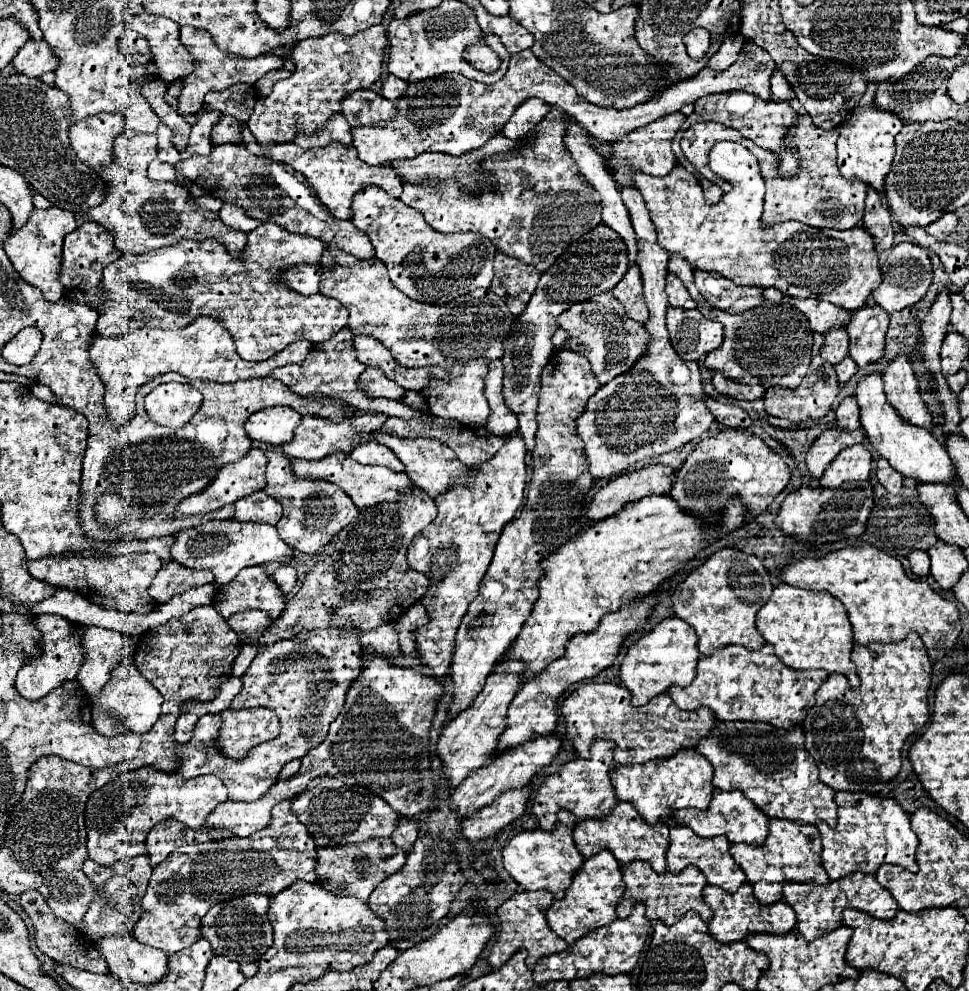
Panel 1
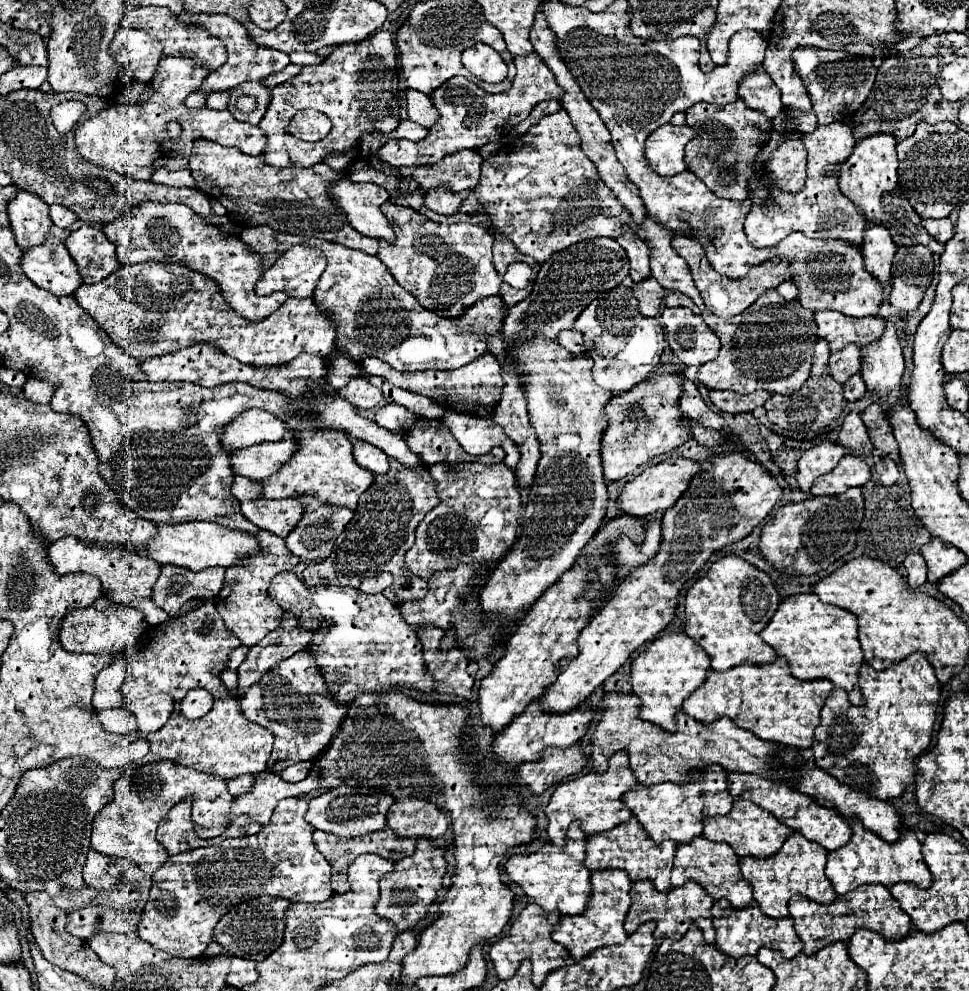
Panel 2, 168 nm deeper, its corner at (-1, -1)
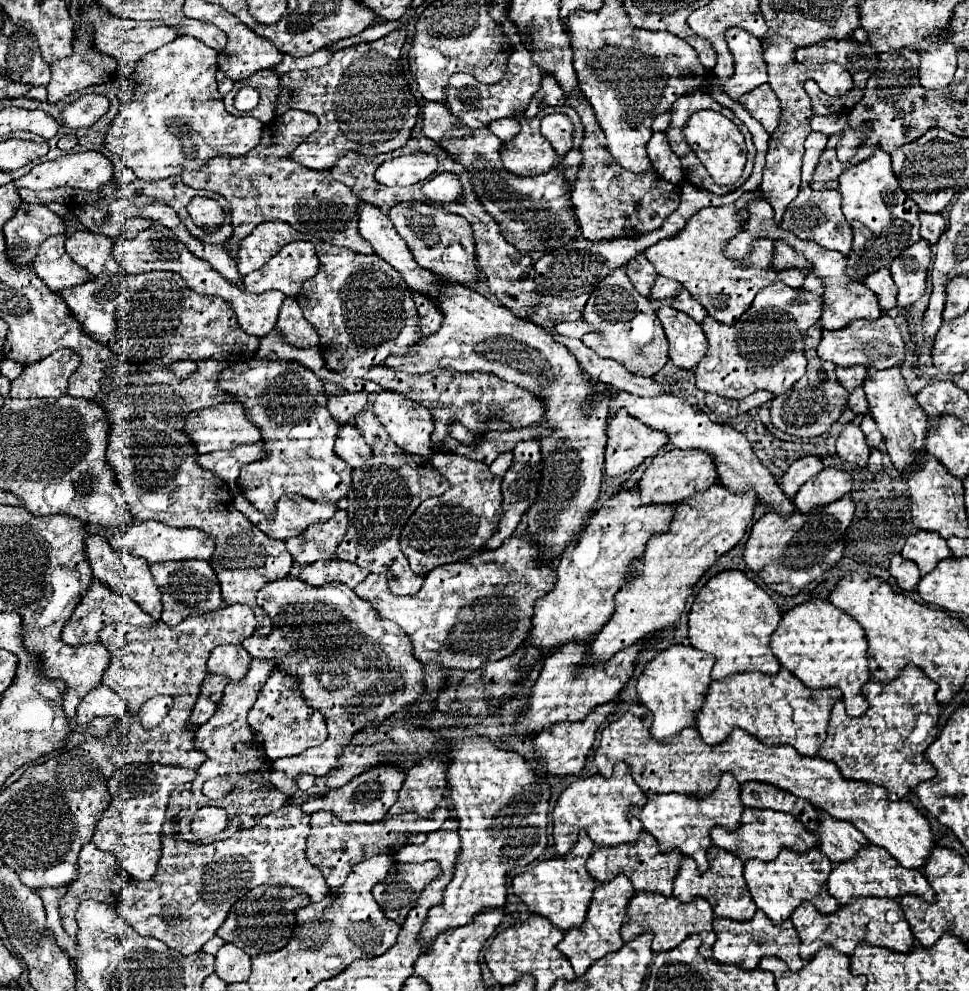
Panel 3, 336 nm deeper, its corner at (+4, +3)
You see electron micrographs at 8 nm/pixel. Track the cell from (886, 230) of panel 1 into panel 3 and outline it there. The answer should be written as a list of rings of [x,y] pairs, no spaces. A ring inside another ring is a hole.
[[[881,268],[873,274],[867,274],[865,280],[863,280],[871,292],[877,294],[879,298],[879,304],[881,304],[881,310],[887,310],[887,308],[893,308],[897,306],[897,286],[889,274],[889,268]]]

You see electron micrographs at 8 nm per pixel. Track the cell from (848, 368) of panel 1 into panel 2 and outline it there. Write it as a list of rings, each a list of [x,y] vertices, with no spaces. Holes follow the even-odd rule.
[[[854,374],[852,378],[848,378],[848,382],[844,384],[844,398],[848,402],[854,402],[854,400],[860,400],[866,392],[866,386],[864,386],[864,380],[860,378],[860,374]]]

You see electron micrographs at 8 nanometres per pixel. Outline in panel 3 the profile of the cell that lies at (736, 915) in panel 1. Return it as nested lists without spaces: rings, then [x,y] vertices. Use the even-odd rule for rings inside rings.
[[[757,910],[751,920],[731,920],[731,918],[715,918],[713,920],[713,930],[717,934],[717,940],[713,944],[713,958],[723,964],[739,964],[747,970],[757,968],[759,958],[763,956],[775,956],[781,958],[793,972],[797,972],[803,966],[803,960],[799,956],[799,936],[789,920],[781,924],[773,924],[767,920],[767,916]]]

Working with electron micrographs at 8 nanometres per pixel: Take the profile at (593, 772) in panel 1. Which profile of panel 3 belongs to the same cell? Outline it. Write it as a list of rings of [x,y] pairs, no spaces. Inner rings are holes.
[[[625,762],[615,764],[611,778],[603,778],[599,774],[589,778],[577,778],[559,794],[553,808],[555,848],[559,848],[559,852],[565,854],[575,844],[579,830],[585,830],[597,846],[615,846],[621,842],[635,842],[643,826],[635,816],[631,816],[631,806],[643,806],[643,802],[647,802],[647,796],[633,780],[631,768]]]

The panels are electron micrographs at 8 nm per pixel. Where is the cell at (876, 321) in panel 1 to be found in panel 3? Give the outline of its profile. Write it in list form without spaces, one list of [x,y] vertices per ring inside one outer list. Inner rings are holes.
[[[899,366],[877,370],[877,368],[867,368],[867,382],[863,384],[871,416],[875,418],[879,432],[885,438],[887,452],[891,456],[891,462],[897,470],[911,470],[915,456],[923,452],[923,428],[927,428],[927,414],[919,406],[917,398],[909,394],[905,380],[899,372]]]

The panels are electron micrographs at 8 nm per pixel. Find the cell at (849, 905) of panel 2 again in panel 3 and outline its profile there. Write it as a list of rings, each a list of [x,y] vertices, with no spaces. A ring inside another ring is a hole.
[[[875,896],[855,898],[851,904],[839,906],[835,914],[821,914],[811,902],[803,902],[793,910],[791,922],[801,938],[803,960],[813,958],[821,946],[833,946],[835,950],[851,956],[861,940],[867,940],[871,946],[885,946],[895,952],[907,952],[915,944],[915,938],[911,934],[911,928],[905,920],[901,906],[891,898],[875,898]]]

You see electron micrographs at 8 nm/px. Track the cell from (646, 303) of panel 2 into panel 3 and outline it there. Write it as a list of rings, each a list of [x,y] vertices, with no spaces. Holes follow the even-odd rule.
[[[657,276],[653,286],[651,286],[651,294],[649,294],[649,300],[661,300],[661,298],[671,298],[675,294],[679,294],[683,286],[675,280],[669,280],[669,278],[663,278],[663,276]]]

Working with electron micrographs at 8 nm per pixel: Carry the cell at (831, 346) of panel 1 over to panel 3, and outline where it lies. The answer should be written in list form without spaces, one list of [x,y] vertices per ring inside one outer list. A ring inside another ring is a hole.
[[[837,366],[835,368],[835,374],[837,374],[837,380],[841,382],[841,386],[851,392],[855,386],[861,386],[863,384],[865,374],[867,374],[867,368],[865,366],[849,366],[849,368]]]

